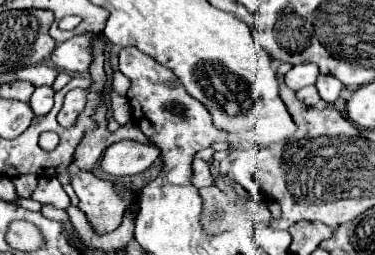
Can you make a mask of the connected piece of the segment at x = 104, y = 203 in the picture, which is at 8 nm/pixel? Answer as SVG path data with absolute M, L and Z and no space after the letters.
M87 171L73 177L71 185L79 197L79 209L85 211L93 223L93 229L101 235L111 233L121 225L127 205L131 205L135 199L133 189L99 181L93 173Z

